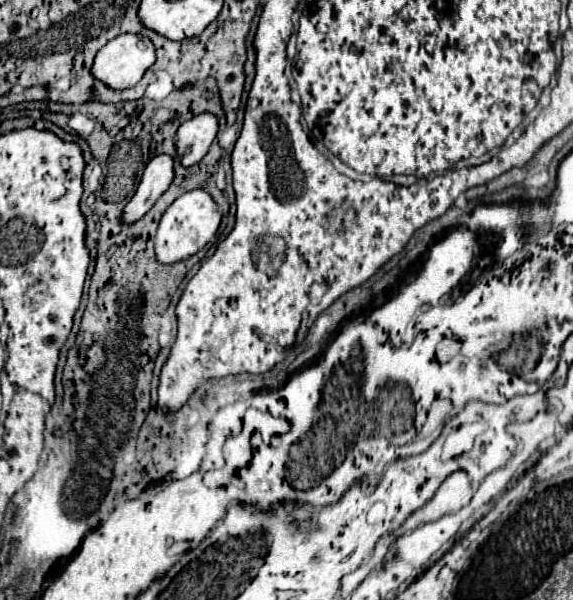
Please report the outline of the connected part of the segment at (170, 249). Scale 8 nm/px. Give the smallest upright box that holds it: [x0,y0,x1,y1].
[154,190,222,262]

